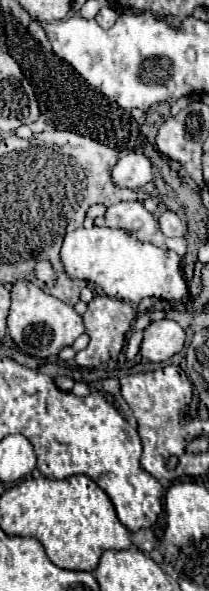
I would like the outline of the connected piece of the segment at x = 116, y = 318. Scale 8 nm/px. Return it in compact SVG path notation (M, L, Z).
M95 296L87 304L87 312L83 314L83 322L85 322L85 328L89 332L91 340L85 350L77 352L75 362L79 366L97 366L105 360L115 360L125 344L125 338L127 338L127 332L129 332L133 320L135 320L135 310L131 308L129 302L123 302L123 300L117 300L111 296Z

